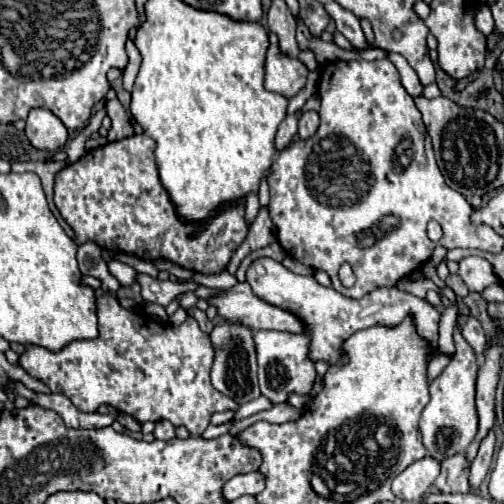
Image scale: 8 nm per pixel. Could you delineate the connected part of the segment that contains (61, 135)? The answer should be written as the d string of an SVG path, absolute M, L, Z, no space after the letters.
M34 108L26 118L26 136L38 150L54 152L68 140L68 130L50 110Z

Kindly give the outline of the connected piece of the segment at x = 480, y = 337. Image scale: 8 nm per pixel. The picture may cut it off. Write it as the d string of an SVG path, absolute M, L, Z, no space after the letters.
M468 318L462 326L462 336L466 338L466 342L474 348L474 352L480 356L486 350L486 334L480 326L480 322L476 318Z

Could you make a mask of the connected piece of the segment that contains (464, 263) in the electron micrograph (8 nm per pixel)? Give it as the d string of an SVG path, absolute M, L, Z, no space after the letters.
M480 256L462 258L458 262L458 276L464 282L480 282L480 290L498 282L496 274L492 274L492 266L488 266L488 260L484 260Z

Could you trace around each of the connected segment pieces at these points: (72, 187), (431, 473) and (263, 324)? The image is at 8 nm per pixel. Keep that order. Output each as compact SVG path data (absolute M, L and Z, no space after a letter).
M146 134L108 142L86 152L74 164L64 166L54 180L54 202L62 218L70 224L78 244L96 242L100 248L134 254L142 260L170 260L202 274L226 270L230 258L210 258L210 238L214 246L236 250L248 234L244 222L244 202L224 206L220 216L198 228L176 216L168 192L162 188L154 160L156 142Z
M426 456L422 460L416 460L410 464L404 472L400 472L392 480L392 492L408 502L420 502L426 494L426 490L434 484L436 476L440 474L440 464Z
M238 282L236 286L218 292L208 298L208 304L216 306L218 316L232 322L244 324L252 332L256 330L284 330L300 334L304 332L304 324L286 310L276 306L268 306L264 300L256 298L248 282Z

